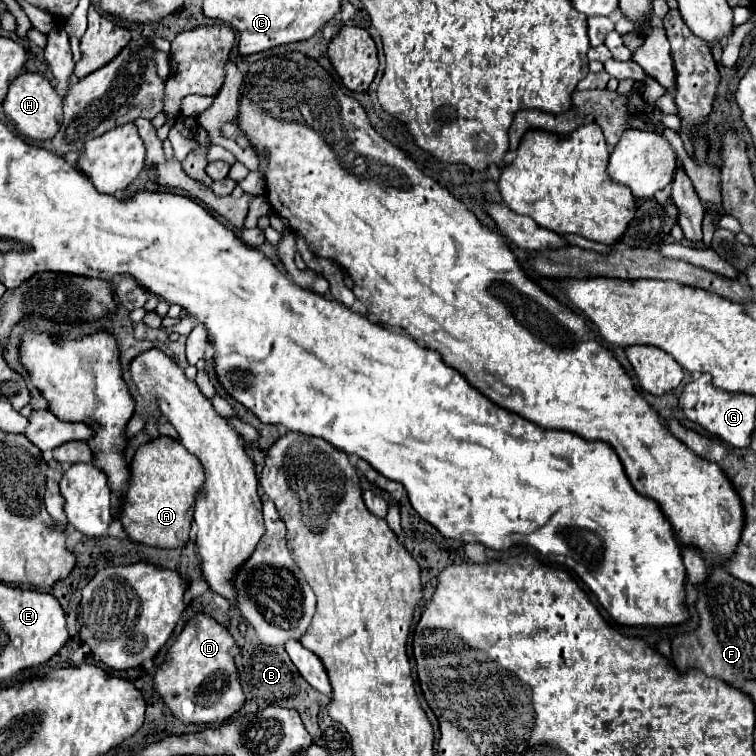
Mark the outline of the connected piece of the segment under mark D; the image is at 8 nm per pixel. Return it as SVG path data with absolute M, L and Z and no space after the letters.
M196 614L168 648L166 660L154 674L154 688L164 704L184 724L222 724L244 704L244 692L230 648L234 638L214 618Z

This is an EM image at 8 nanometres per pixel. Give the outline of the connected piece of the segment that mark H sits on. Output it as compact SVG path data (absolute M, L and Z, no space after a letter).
M20 74L8 90L8 96L4 100L4 112L8 120L14 124L14 128L32 138L32 140L52 140L52 136L58 132L64 116L62 116L62 98L56 94L52 84L42 74Z

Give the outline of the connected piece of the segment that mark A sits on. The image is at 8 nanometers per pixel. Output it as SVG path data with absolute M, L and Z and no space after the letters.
M160 436L136 450L130 470L132 482L122 508L122 526L128 538L156 548L178 548L186 544L192 526L194 500L198 492L202 492L202 462L178 440Z

